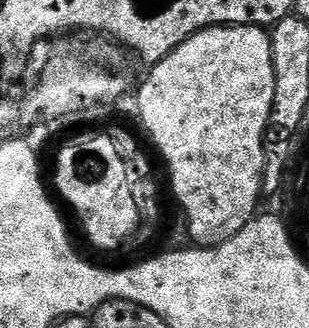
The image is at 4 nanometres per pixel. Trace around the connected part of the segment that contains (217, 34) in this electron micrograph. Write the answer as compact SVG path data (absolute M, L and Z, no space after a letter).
M207 27L175 47L165 59L155 60L151 67L152 72L145 79L143 76L135 92L140 119L168 166L172 191L184 210L191 242L218 247L257 214L256 198L262 195L264 137L274 105L271 34L263 27Z

